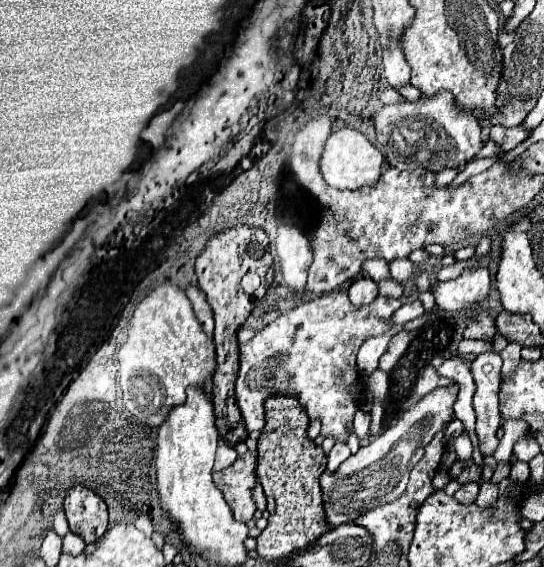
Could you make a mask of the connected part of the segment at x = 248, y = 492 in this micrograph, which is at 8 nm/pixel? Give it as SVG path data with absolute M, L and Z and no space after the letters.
M254 452L240 454L232 466L228 466L226 470L214 472L214 484L224 492L226 502L230 504L236 520L240 522L252 520L256 512L252 490L258 484Z

